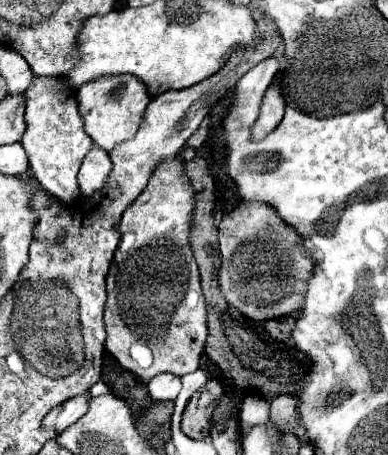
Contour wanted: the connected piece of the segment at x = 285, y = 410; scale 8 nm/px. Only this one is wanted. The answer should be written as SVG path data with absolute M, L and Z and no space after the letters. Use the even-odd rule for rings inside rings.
M279 394L273 400L269 400L271 406L271 422L281 430L281 432L293 432L297 438L303 436L303 428L299 428L299 416L295 416L297 400L289 394Z

